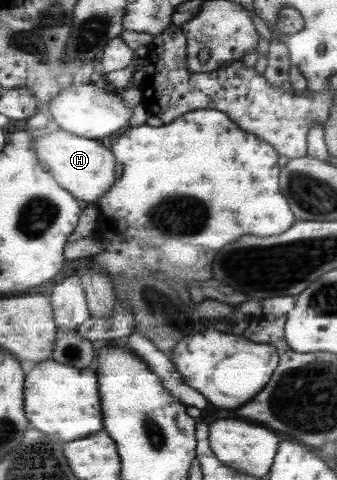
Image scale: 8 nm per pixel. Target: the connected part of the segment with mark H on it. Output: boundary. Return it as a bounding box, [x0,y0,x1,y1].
[36,128,116,204]

